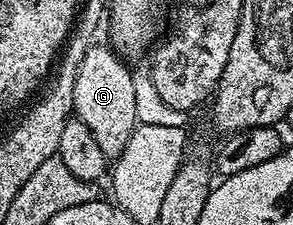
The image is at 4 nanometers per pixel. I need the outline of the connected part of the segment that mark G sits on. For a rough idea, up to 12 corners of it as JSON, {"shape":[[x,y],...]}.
{"shape":[[92,45],[73,83],[73,113],[108,159],[137,124],[132,70]]}

